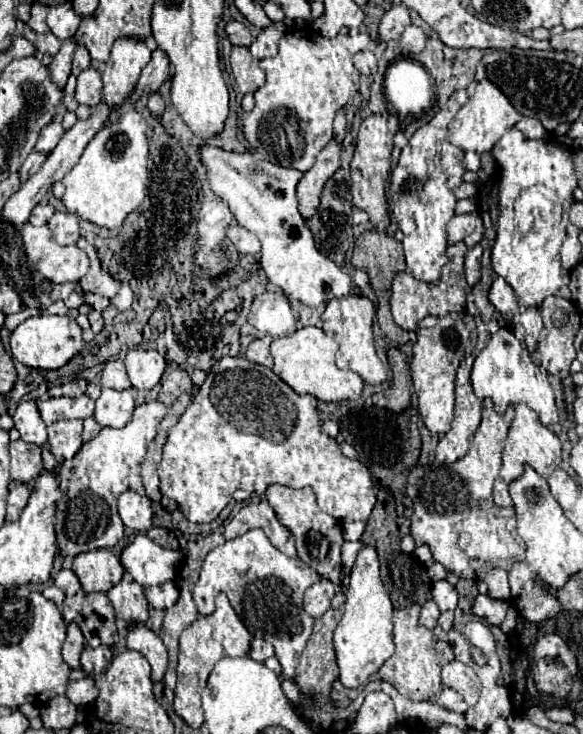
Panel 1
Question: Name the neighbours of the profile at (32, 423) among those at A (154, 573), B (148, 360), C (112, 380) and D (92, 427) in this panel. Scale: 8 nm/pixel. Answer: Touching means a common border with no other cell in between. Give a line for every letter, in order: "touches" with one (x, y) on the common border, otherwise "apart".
A: apart
B: apart
C: apart
D: apart

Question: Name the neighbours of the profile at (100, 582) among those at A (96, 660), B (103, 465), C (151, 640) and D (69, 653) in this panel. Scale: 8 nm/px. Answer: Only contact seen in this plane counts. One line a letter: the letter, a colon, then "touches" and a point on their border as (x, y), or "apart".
A: apart
B: touches (90, 550)
C: apart
D: apart

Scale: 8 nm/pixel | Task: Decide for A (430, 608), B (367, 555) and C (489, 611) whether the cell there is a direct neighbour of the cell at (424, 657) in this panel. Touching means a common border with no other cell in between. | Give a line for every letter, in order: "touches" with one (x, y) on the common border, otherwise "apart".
A: touches (420, 622)
B: touches (391, 655)
C: apart

